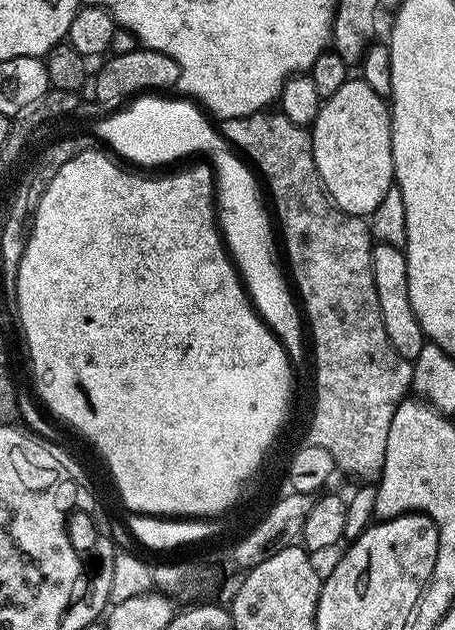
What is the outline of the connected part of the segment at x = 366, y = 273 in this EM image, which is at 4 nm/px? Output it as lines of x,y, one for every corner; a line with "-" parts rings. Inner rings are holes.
267,108
243,118
221,119
220,133
235,151
245,155
254,166
258,165
257,173
262,182
266,181
274,197
274,210
282,225
286,258
290,261
288,274
291,279
294,277
292,286
304,311
309,341
310,338
314,341
314,419
310,422
309,445
326,449
341,473
343,470
354,478
362,478
358,480
374,480
384,468
384,452
388,448
388,428
392,424
392,416
411,393
414,364
411,359
394,351
388,332
384,332
384,320
380,320
380,300
376,300
376,280
372,280
369,221
361,214
344,212
330,199
330,193
326,191
316,168
311,131
305,126
292,124
292,120
281,112
274,111
273,114
272,111

